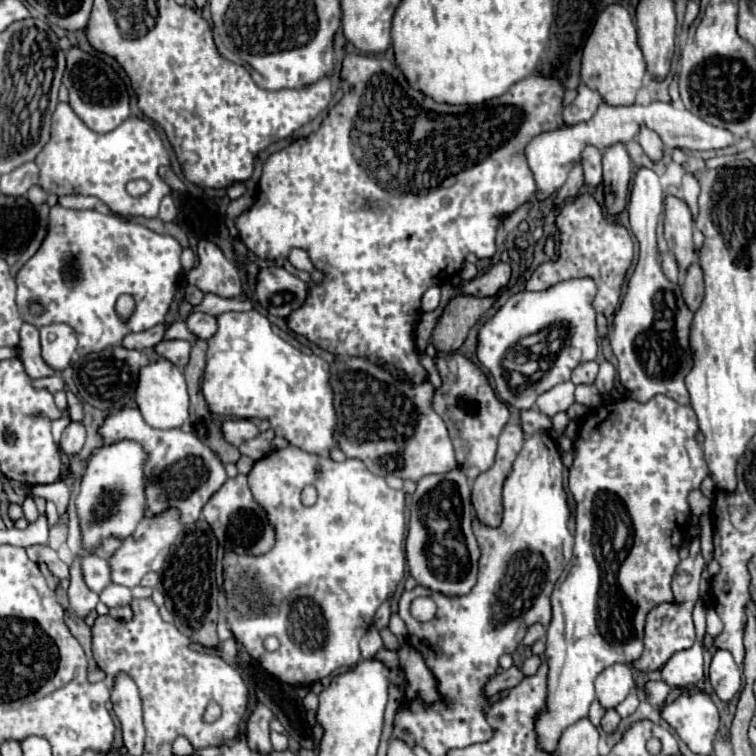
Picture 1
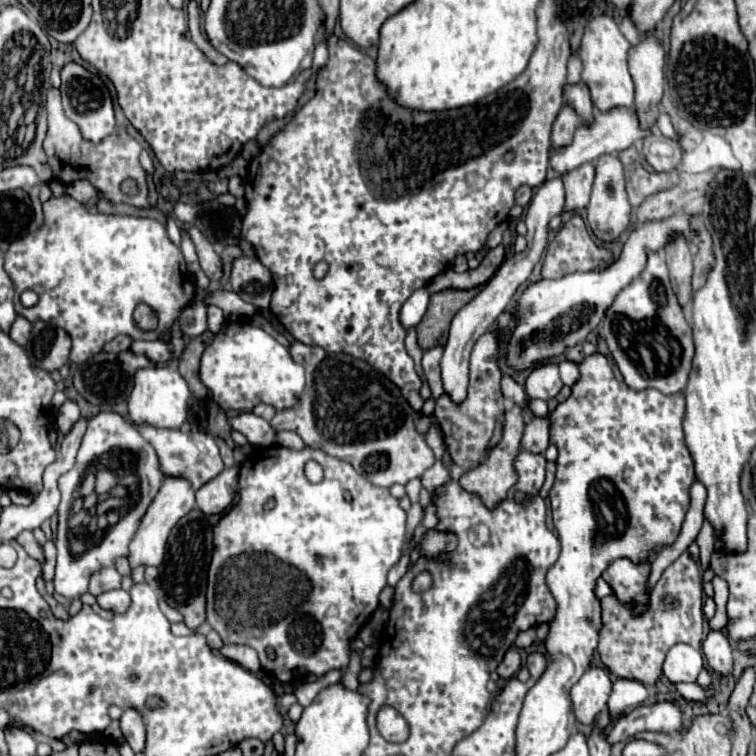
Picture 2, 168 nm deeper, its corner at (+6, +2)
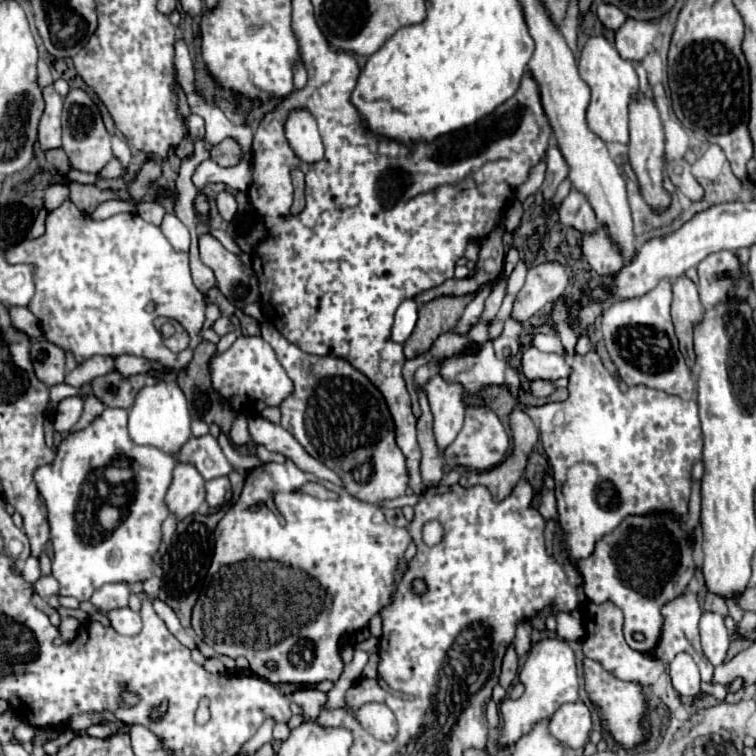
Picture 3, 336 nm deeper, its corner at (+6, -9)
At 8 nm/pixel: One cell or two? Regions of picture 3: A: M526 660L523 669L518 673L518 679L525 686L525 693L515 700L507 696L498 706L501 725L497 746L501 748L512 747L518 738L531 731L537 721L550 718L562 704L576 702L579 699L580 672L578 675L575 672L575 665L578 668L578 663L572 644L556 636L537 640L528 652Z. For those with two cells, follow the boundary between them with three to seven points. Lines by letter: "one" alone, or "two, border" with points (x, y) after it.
A: one

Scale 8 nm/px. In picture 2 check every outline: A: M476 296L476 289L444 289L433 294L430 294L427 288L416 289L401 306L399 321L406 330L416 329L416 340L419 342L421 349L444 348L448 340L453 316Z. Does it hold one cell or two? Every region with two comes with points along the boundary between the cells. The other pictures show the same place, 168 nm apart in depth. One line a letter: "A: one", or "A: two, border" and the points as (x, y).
A: two, border (430, 294), (425, 312), (414, 327)

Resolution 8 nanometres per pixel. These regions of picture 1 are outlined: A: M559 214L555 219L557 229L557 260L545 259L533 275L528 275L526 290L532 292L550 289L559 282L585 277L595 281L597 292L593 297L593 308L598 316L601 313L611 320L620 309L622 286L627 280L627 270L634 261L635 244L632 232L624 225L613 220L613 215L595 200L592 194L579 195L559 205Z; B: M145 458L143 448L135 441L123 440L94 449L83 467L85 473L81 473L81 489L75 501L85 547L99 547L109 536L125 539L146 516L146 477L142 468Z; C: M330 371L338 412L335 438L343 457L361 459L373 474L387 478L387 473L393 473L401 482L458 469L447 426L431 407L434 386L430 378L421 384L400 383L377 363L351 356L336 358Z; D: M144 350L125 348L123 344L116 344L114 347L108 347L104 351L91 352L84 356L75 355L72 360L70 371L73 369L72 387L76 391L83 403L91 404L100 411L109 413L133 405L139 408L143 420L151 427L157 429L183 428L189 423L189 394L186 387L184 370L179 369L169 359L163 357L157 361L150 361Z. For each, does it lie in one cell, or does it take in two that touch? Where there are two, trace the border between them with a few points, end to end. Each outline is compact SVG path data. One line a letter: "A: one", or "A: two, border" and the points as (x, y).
A: one
B: one
C: one
D: two, border (151, 361), (139, 370), (133, 402)

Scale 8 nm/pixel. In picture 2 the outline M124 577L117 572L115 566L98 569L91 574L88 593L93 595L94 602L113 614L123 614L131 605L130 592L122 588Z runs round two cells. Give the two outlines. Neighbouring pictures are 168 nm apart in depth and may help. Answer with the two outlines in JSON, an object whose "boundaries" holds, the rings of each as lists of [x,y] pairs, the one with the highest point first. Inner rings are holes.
{"boundaries":[[[[115,566],[98,569],[96,573],[91,574],[88,584],[88,593],[93,595],[94,599],[105,592],[122,588],[122,579],[124,577],[117,572]]],[[[119,588],[98,595],[94,599],[94,602],[99,604],[103,609],[113,612],[113,614],[123,614],[129,610],[132,600],[130,592]]]]}

